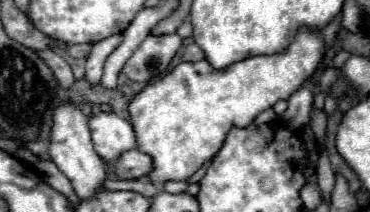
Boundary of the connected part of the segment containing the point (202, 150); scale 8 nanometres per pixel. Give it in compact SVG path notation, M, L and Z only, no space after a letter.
M301 26L295 34L295 40L285 48L285 52L271 56L251 56L241 62L231 64L229 68L215 70L207 60L199 62L181 62L167 76L147 84L129 104L131 124L137 134L137 148L153 156L153 176L151 182L167 180L187 180L191 178L207 160L211 160L223 146L231 128L247 128L253 120L277 100L289 100L319 68L325 54L325 40L319 30Z

